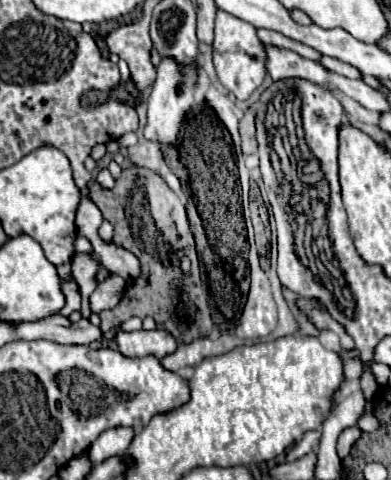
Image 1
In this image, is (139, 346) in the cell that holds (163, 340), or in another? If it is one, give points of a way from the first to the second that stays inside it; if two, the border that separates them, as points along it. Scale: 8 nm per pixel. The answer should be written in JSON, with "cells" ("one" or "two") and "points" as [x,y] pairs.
{"cells":"one","points":[[151,346]]}

